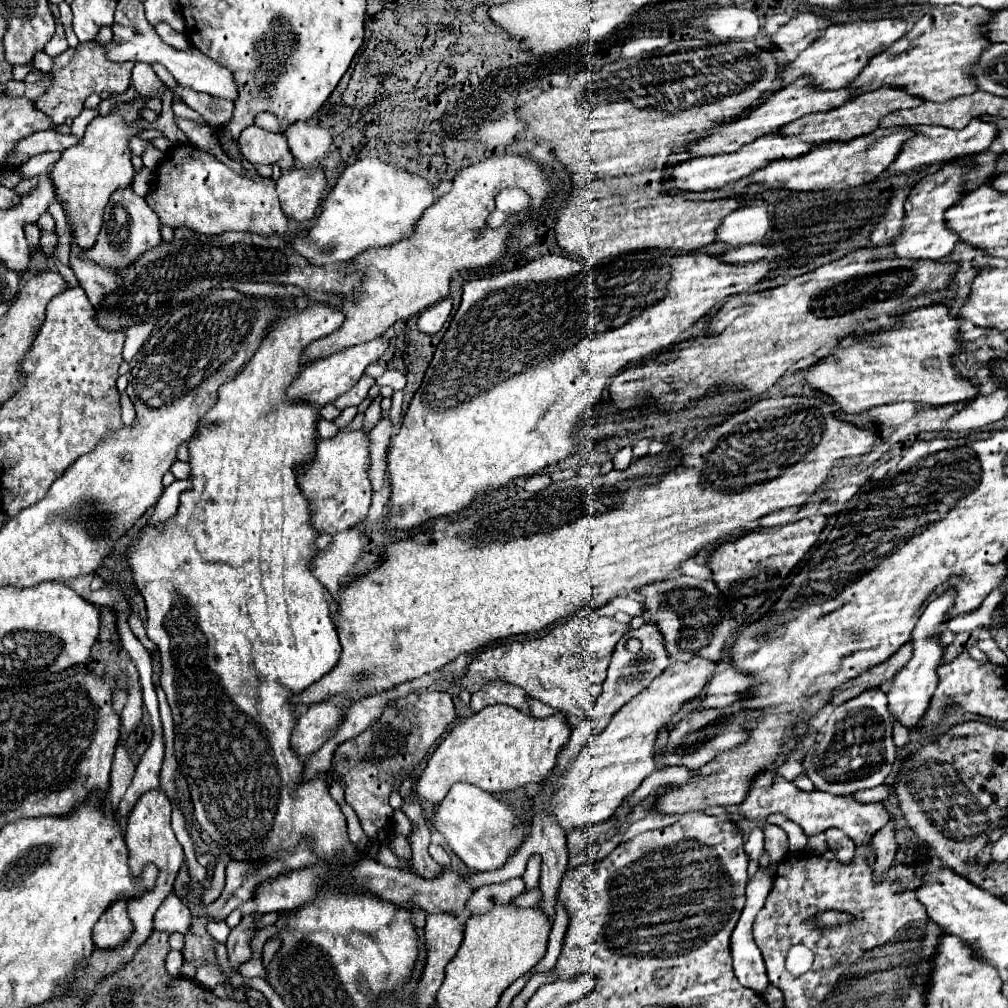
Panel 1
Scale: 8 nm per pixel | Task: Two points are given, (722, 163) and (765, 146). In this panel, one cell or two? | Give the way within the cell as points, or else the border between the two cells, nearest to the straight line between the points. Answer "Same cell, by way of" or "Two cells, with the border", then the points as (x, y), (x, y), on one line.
Same cell, by way of (750, 157)

